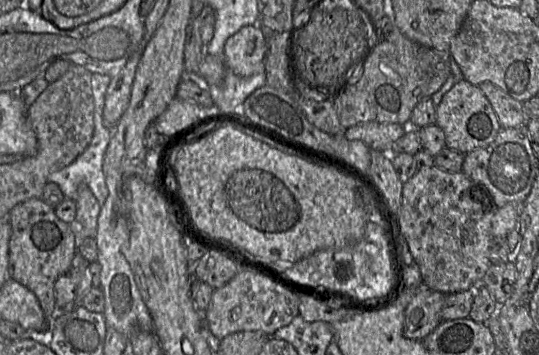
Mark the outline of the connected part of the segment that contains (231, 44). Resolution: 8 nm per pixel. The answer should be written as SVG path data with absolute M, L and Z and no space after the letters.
M247 25L224 44L224 62L235 74L249 77L265 71L268 41L265 33L253 25Z

